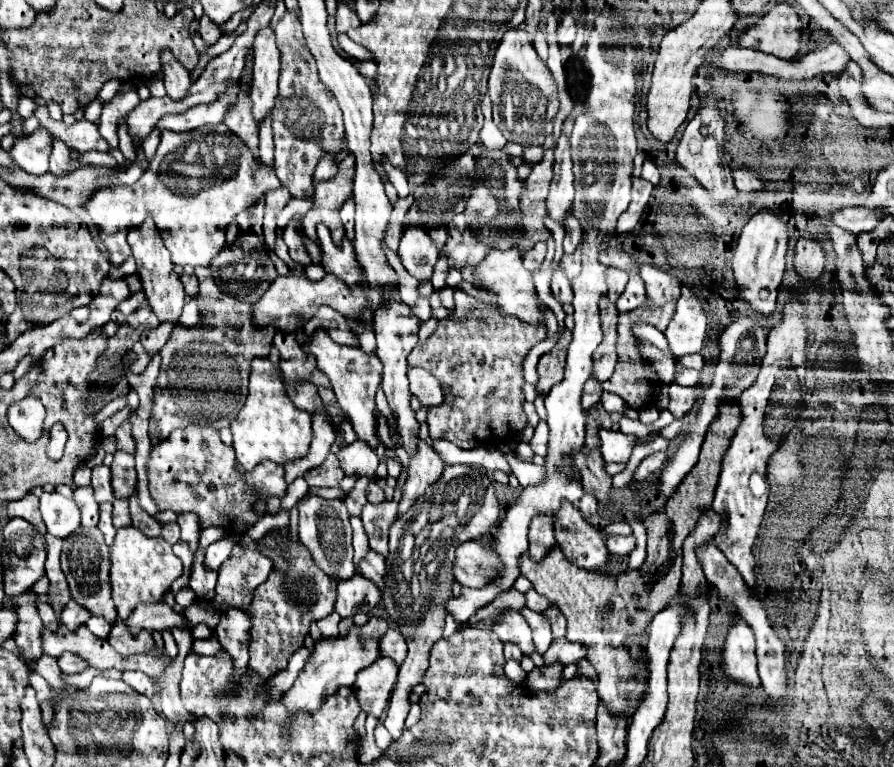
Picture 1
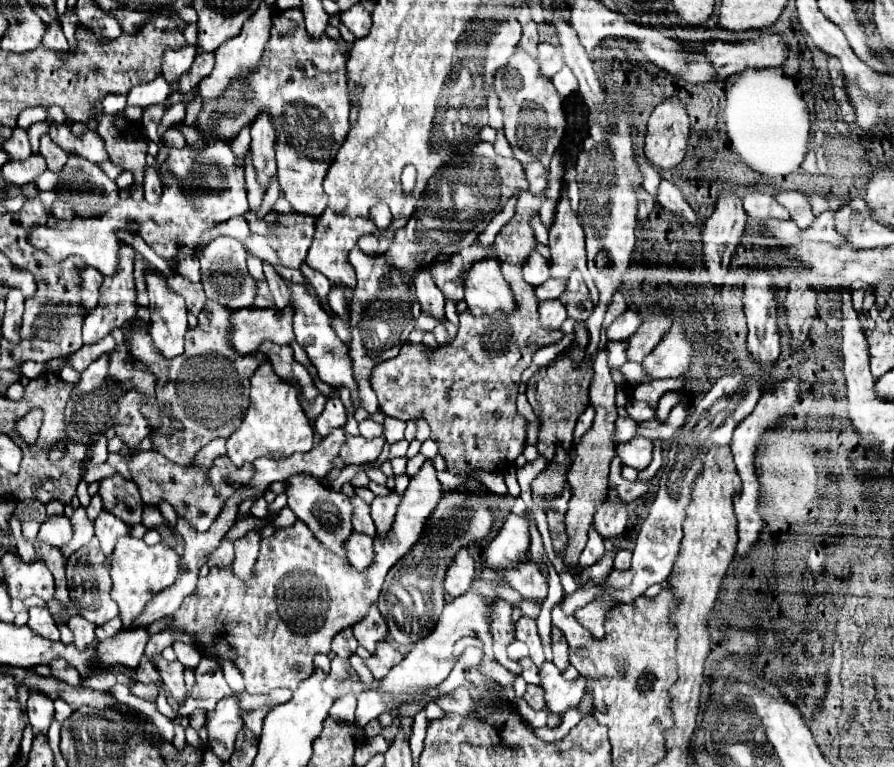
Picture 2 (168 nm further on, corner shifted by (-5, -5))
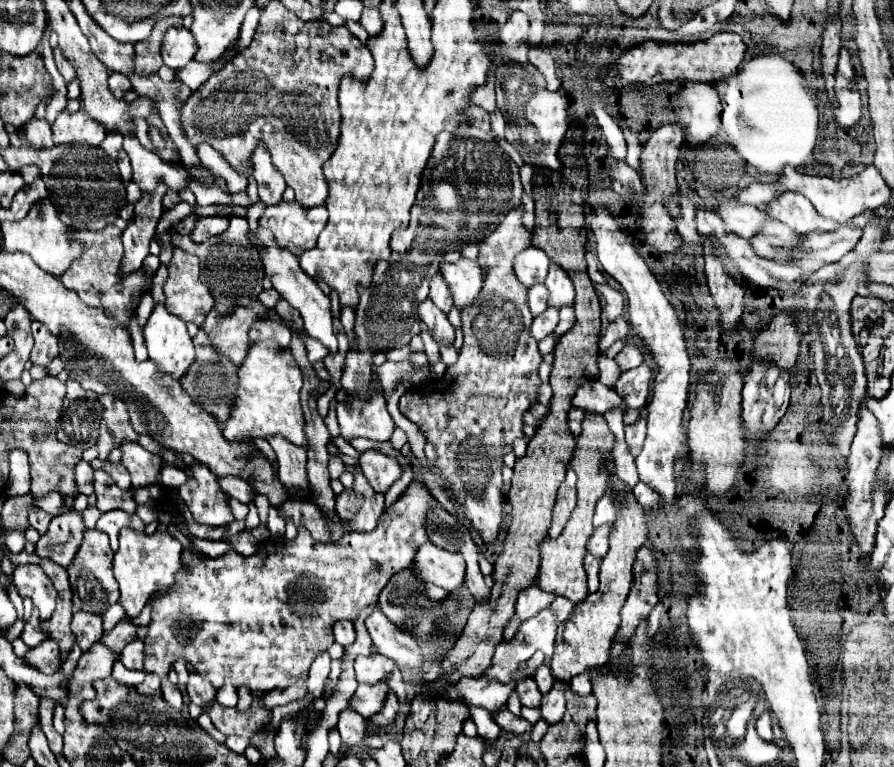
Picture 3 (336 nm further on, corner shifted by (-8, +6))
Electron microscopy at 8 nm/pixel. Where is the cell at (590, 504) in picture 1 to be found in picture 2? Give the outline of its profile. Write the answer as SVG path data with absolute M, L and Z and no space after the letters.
M591 527L589 531L589 539L587 539L587 545L579 557L579 565L585 569L585 567L591 567L595 563L599 563L599 559L603 557L605 553L605 541L597 535L595 527Z

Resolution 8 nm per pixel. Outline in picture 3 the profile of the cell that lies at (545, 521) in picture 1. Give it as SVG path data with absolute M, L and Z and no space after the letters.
M534 582L532 586L518 592L516 614L520 616L520 620L526 620L526 618L534 616L538 610L550 606L554 602L554 598L556 598L554 592L546 592L538 586L538 582Z

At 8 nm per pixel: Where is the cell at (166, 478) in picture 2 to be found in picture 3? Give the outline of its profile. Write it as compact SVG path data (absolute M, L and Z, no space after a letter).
M124 442L120 450L122 450L122 464L130 472L134 488L158 482L160 464L162 464L162 458L158 454L148 452L138 442Z

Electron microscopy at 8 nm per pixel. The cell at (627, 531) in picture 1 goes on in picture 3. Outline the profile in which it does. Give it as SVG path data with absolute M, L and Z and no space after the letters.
M558 596L558 598L554 600L554 604L552 604L552 610L554 610L554 614L556 614L556 622L564 622L564 620L568 618L568 614L572 612L572 606L574 606L574 602L572 602L570 598Z

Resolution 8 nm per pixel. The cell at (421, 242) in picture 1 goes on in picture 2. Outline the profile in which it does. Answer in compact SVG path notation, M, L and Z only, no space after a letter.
M421 269L415 275L415 287L417 287L417 301L421 305L421 311L433 315L437 321L443 321L445 319L445 297L433 283L429 269Z

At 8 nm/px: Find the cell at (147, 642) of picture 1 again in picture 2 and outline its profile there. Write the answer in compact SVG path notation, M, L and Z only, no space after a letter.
M155 655L153 659L153 665L159 669L159 673L165 677L165 687L169 689L169 695L179 703L183 705L183 699L185 699L185 679L183 679L183 671L185 667L179 663L179 661L165 661L161 655Z

